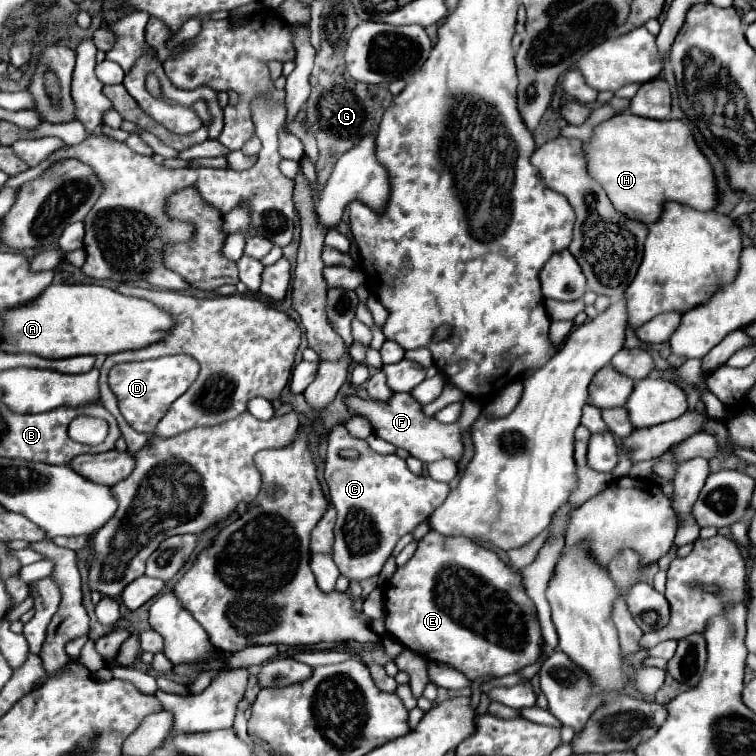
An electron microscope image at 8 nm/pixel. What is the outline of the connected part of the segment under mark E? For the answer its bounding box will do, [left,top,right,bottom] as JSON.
[385,530,543,680]

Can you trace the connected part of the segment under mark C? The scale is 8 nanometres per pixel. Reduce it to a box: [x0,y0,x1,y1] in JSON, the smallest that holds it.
[325,424,449,580]

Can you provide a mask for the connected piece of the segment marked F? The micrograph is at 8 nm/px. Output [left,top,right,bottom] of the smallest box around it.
[347,394,481,464]

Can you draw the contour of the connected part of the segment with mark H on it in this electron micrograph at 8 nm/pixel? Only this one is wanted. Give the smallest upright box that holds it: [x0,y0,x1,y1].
[583,114,717,224]

